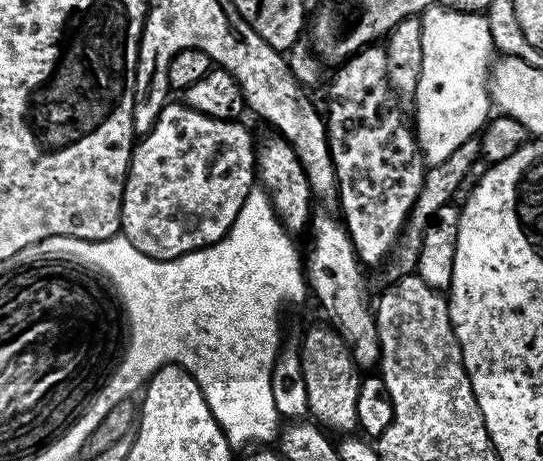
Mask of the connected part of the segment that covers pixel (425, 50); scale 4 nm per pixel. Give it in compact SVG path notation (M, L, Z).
M433 6L423 13L422 74L414 101L414 131L429 165L450 158L462 142L473 139L490 119L490 69L494 41L483 15Z

